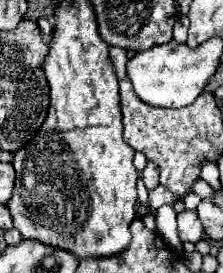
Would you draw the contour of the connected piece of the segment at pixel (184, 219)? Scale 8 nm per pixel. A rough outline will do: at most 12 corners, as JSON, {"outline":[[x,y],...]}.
{"outline":[[194,210],[178,214],[182,242],[202,240],[202,226]]}

